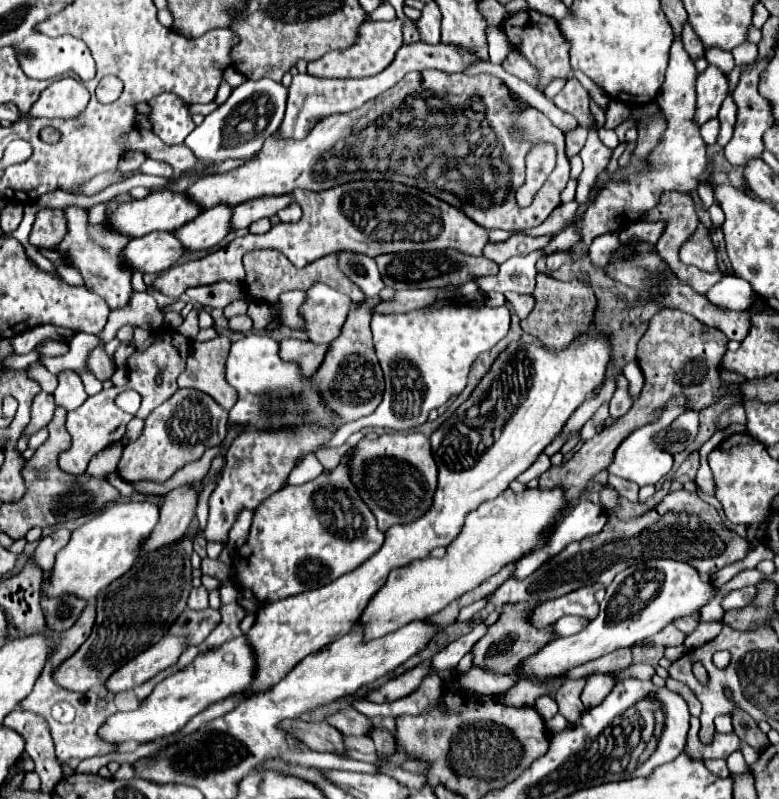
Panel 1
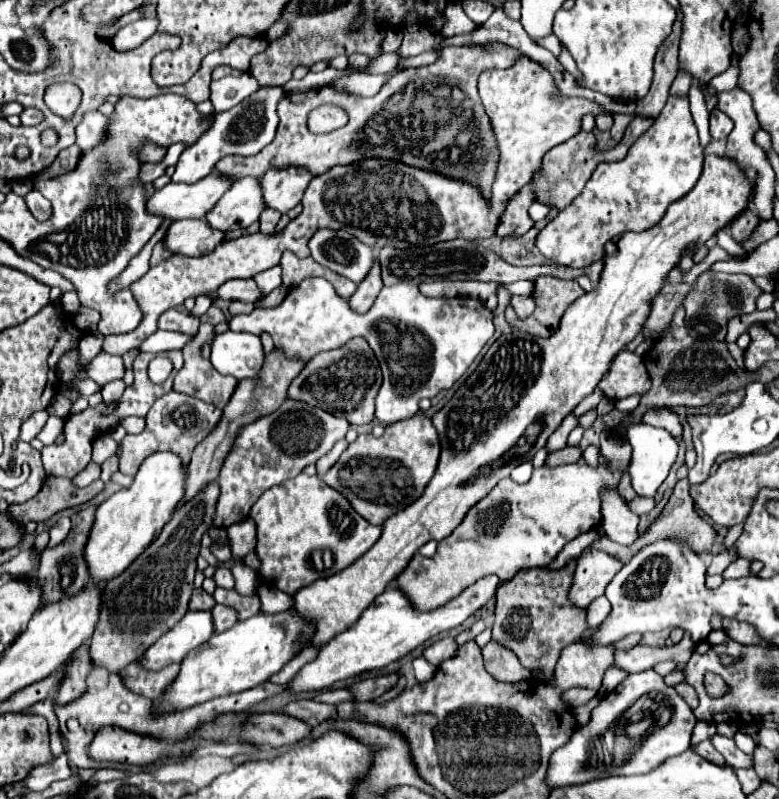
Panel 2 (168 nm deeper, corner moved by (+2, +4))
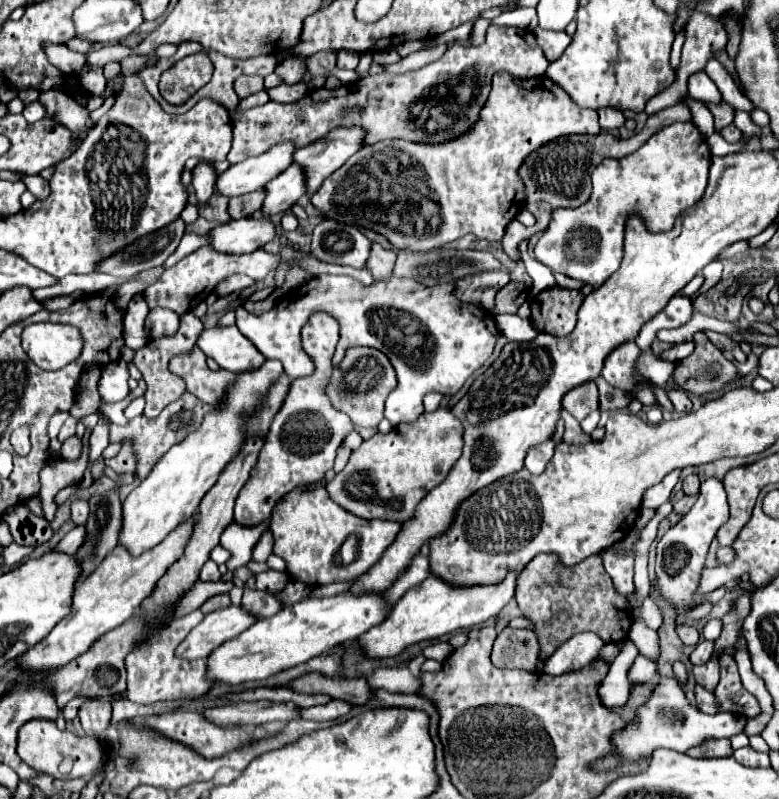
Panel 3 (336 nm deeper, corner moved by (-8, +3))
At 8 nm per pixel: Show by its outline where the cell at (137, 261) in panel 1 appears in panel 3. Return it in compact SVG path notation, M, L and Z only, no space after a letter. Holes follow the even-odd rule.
M240 218L220 224L208 232L208 246L222 254L248 254L274 238L274 224L268 218Z

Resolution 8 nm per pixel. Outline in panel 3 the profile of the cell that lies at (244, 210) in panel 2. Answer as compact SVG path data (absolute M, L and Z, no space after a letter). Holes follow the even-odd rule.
M292 164L288 170L278 174L270 184L264 188L264 202L262 202L262 214L264 216L274 216L282 214L292 208L292 204L306 194L306 184L304 184L304 174L302 168Z

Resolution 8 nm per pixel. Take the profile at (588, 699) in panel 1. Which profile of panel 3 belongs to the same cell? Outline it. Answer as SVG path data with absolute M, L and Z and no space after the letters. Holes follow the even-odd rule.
M638 656L628 670L630 684L652 684L656 676L656 664L644 656Z

